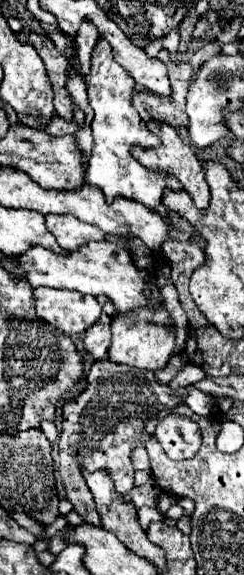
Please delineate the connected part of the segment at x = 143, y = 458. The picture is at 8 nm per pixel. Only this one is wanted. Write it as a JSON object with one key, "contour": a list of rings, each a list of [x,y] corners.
{"contour":[[[144,447],[134,449],[132,461],[134,461],[134,467],[136,467],[136,469],[146,469],[146,471],[150,471],[150,459],[148,459],[148,453],[146,453]]]}

